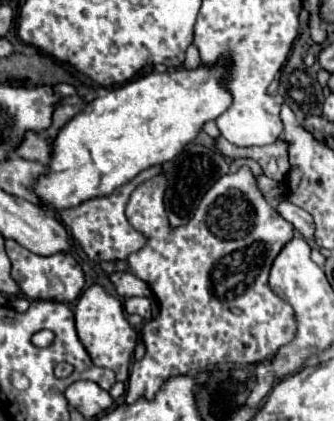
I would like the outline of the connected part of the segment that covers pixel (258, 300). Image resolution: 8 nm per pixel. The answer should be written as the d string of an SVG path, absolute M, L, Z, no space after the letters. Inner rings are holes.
M243 166L243 168L237 170L235 174L225 174L225 176L221 176L221 178L205 192L205 196L201 198L201 202L199 202L199 206L197 206L193 218L191 218L185 226L177 226L177 228L170 226L165 210L163 195L166 190L166 185L165 177L163 174L159 174L155 176L155 178L151 178L151 180L143 182L143 184L133 192L133 196L129 198L129 204L127 204L127 218L129 218L131 226L133 226L135 230L139 230L139 232L147 238L147 244L145 244L141 250L133 252L133 254L127 258L129 270L131 270L137 278L141 278L141 280L145 280L145 282L149 284L149 288L153 290L153 294L155 294L155 298L157 298L157 302L159 302L159 316L153 318L153 320L147 324L149 328L143 328L143 342L145 342L145 346L147 346L147 352L145 352L145 356L143 356L139 362L135 362L133 368L131 368L129 382L127 382L127 390L125 390L125 402L127 402L127 404L133 404L133 402L139 400L141 396L143 396L143 398L153 398L155 392L157 392L157 388L161 388L161 384L163 384L169 376L187 374L187 372L191 372L191 370L199 370L199 368L207 368L207 366L215 366L215 364L255 364L255 362L259 362L259 360L263 360L263 358L275 354L281 346L289 344L289 342L295 338L295 332L297 332L295 312L293 312L291 304L287 304L285 300L281 300L279 296L275 296L275 294L271 292L271 288L269 288L269 282L267 282L273 260L277 258L277 254L281 252L281 248L295 236L295 232L293 232L295 228L293 228L291 222L287 222L287 220L275 210L275 206L269 206L269 202L263 198L263 194L261 194L259 188L257 188L255 174L253 174L247 166ZM207 236L211 238L211 278L209 278L209 258L207 258L207 256L209 256L209 250L207 250L207 242L205 242Z

